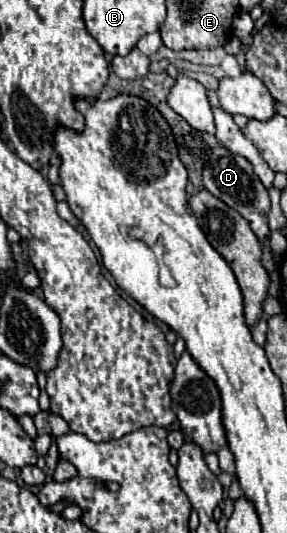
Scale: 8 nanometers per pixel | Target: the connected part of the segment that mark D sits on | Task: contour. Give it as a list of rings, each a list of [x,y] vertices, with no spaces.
[[[224,146],[212,148],[210,158],[202,170],[202,182],[210,194],[214,194],[222,202],[226,202],[230,208],[238,210],[250,222],[250,226],[252,226],[254,234],[260,238],[260,242],[268,236],[270,230],[268,230],[266,216],[270,210],[270,196],[268,196],[268,190],[262,186],[262,182],[258,180],[258,176],[254,174],[254,166],[250,166],[250,162],[246,162],[246,158],[226,150]]]

